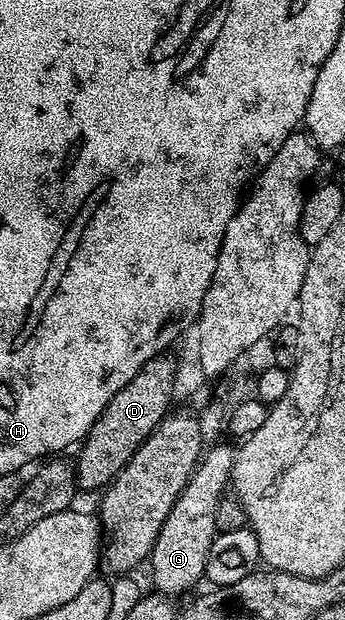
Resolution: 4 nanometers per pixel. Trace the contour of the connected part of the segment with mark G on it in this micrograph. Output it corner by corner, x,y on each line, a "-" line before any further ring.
217,445
214,449
206,448
204,450
201,460
197,462
197,470
191,475
183,492
177,496
177,502
171,507
171,515
167,515
153,544
153,552
147,558
147,566
149,565
150,571
153,572
152,588
156,592
170,599
177,599
180,593
195,588
199,583
202,584
207,567
207,551
211,551
211,543
218,534
215,527
215,511
219,511
219,503
222,497
226,496
236,458
234,446

